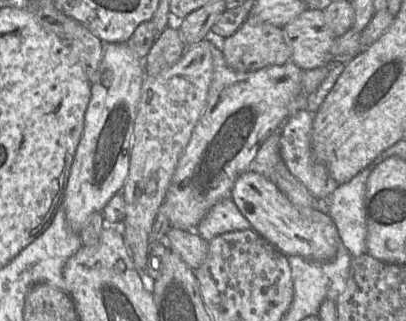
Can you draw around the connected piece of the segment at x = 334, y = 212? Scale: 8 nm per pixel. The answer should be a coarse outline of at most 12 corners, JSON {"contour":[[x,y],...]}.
{"contour":[[372,162],[327,198],[352,258],[366,253],[364,198]]}

